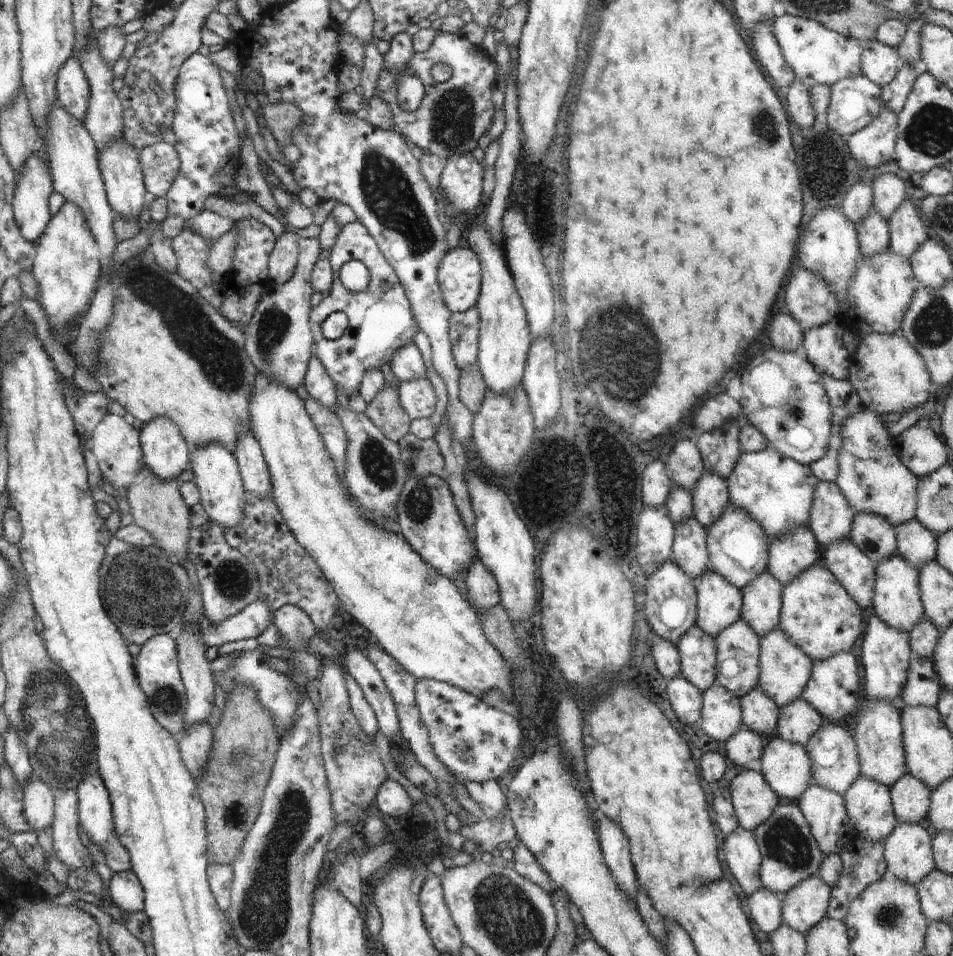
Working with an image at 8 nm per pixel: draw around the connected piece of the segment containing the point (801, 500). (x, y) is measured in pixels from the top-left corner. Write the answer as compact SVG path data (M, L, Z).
M767 447L761 452L740 454L732 474L728 476L727 488L730 502L754 518L771 542L792 532L796 526L808 525L818 482L809 466L786 458L776 448Z

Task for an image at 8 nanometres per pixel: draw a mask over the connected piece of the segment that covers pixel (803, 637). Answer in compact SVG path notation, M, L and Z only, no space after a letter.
M812 564L804 572L792 578L790 584L782 586L782 610L780 610L779 628L796 644L811 662L816 660L826 660L836 656L838 652L850 652L857 640L861 639L863 632L862 622L864 622L863 610L852 600L852 596L844 590L844 586L838 582L836 576L828 568Z

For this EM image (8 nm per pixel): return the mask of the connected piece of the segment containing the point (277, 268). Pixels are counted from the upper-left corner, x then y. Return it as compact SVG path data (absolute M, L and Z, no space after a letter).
M291 230L284 232L277 239L270 254L268 260L269 276L277 285L289 282L294 275L298 259L298 250L296 248L298 238L299 236Z

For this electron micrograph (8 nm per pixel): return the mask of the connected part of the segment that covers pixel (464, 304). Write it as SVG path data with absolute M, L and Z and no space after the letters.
M453 244L444 254L437 282L442 300L451 313L462 313L475 307L480 297L481 272L472 248L459 248Z

